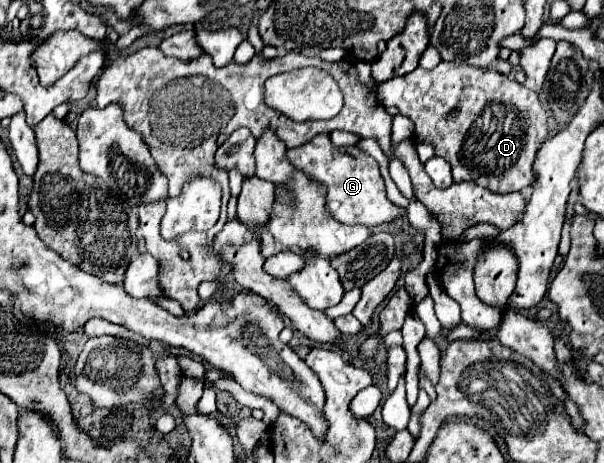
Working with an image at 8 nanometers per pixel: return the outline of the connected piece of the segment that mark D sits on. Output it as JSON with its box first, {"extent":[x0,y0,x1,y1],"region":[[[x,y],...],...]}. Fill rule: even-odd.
{"extent":[377,62,547,194],"region":[[[441,62],[433,70],[417,68],[405,76],[397,76],[379,84],[377,98],[381,100],[381,104],[397,106],[403,116],[415,122],[415,144],[433,144],[435,156],[441,156],[451,164],[453,182],[475,182],[477,186],[483,186],[497,194],[523,190],[535,182],[533,164],[535,154],[539,152],[547,136],[547,114],[539,102],[537,92],[525,88],[517,80],[497,70],[479,70],[473,66]],[[455,106],[459,106],[461,112],[457,118],[449,118]]]}

